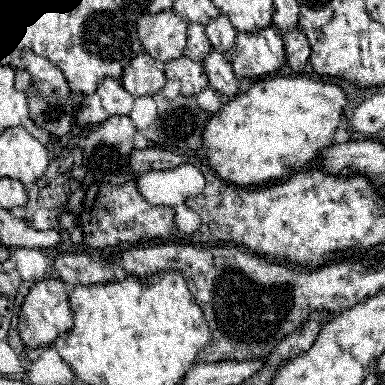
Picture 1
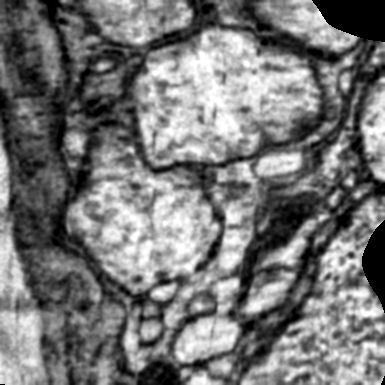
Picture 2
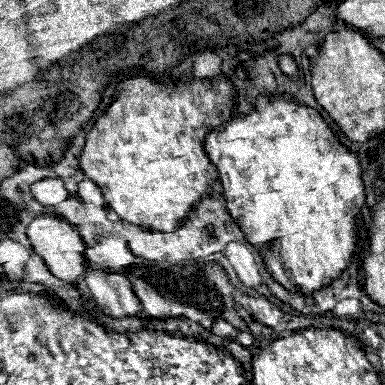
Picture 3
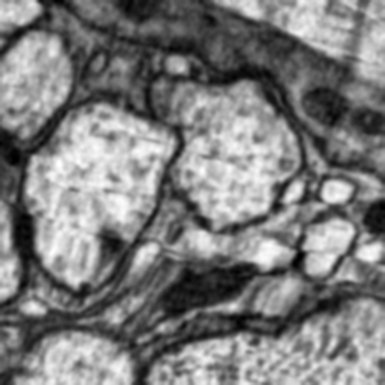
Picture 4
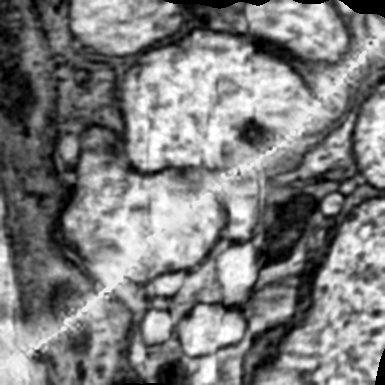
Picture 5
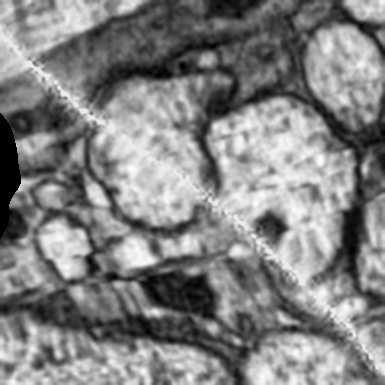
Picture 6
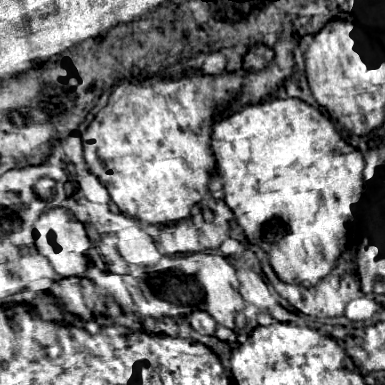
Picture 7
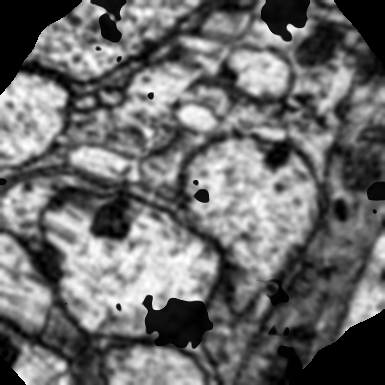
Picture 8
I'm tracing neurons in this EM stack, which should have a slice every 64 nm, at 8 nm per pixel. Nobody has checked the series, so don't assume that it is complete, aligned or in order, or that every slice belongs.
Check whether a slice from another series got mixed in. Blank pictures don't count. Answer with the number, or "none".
1

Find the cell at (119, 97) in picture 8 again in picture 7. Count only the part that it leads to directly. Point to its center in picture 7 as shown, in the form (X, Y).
(202, 323)

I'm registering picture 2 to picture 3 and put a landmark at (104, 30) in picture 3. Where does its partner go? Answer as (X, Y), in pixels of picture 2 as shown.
(11, 230)

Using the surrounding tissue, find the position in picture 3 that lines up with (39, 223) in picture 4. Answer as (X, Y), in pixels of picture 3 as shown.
(345, 223)

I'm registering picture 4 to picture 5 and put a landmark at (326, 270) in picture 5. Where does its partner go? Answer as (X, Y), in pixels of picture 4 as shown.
(236, 338)

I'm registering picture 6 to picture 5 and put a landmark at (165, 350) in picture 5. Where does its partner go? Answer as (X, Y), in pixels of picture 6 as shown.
(31, 211)

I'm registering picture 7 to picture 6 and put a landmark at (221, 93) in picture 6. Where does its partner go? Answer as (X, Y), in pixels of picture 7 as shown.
(225, 98)

